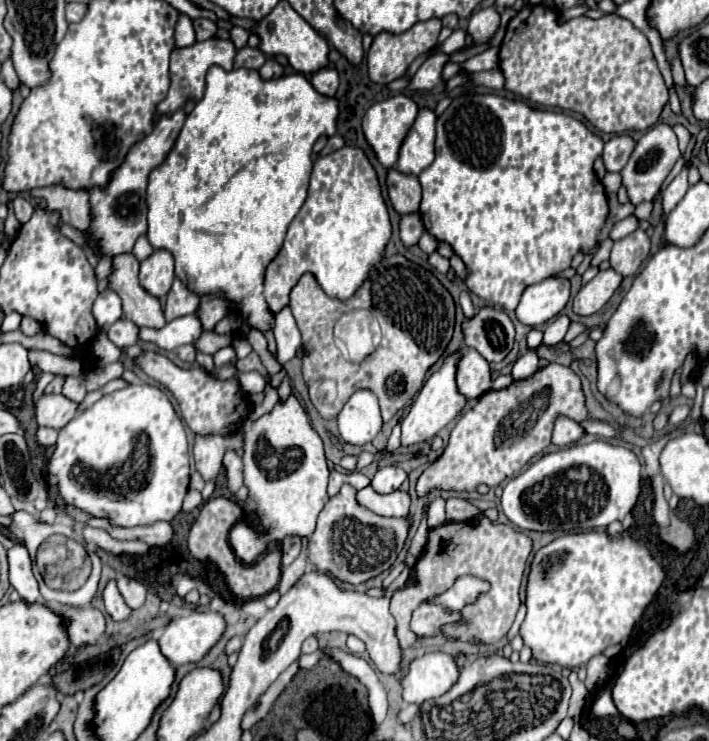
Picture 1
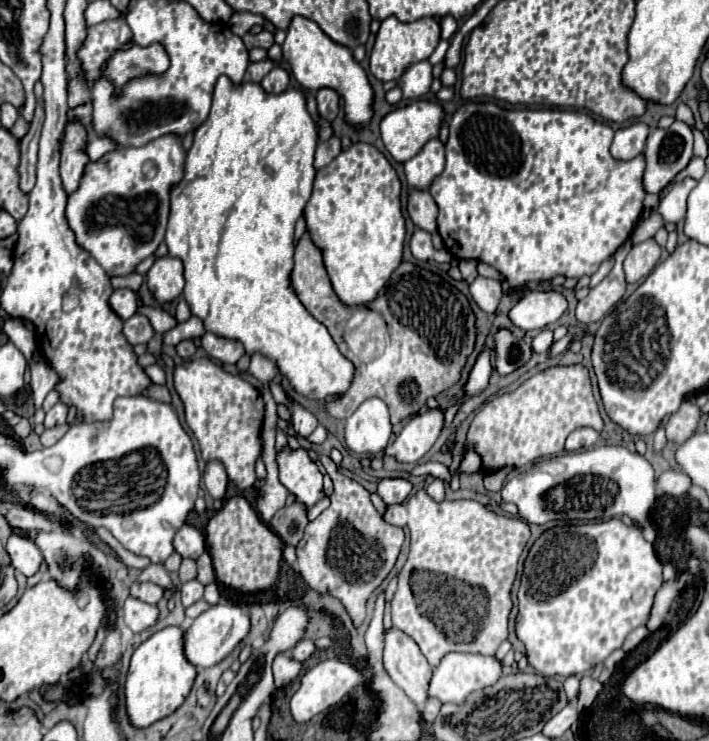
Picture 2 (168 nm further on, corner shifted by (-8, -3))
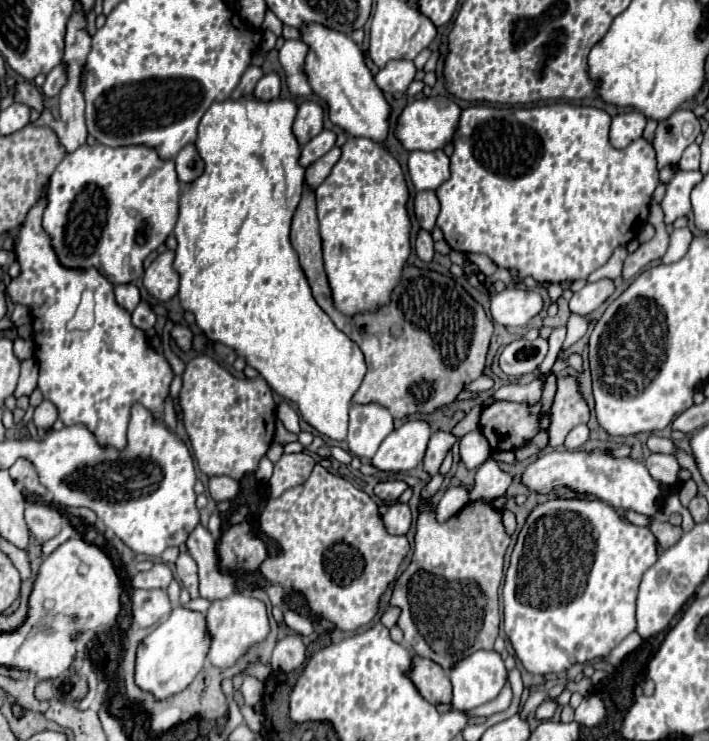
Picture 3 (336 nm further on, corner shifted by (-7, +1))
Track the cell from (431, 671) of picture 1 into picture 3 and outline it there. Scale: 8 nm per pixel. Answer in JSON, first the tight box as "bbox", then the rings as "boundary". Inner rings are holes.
{"bbox":[449,651,507,711],"boundary":[[[475,651],[449,669],[453,685],[451,705],[471,711],[499,695],[507,681],[507,669],[497,651]]]}

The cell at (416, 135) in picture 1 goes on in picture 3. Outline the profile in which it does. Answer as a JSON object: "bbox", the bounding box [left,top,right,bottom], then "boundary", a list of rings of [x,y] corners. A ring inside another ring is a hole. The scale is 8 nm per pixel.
{"bbox":[407,151,449,191],"boundary":[[[413,151],[407,161],[411,181],[417,191],[423,189],[437,189],[443,181],[449,179],[449,157],[437,151]]]}

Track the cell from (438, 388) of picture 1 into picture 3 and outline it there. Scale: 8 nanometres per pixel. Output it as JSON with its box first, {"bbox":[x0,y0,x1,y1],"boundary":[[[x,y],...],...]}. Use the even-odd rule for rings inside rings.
{"bbox":[373,421,431,471],"boundary":[[[407,421],[385,437],[373,457],[373,465],[381,471],[409,471],[423,459],[429,437],[431,425],[427,421]]]}

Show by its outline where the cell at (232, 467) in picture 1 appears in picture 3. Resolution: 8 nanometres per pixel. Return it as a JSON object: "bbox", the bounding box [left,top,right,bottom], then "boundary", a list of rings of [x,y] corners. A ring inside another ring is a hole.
{"bbox":[179,355,275,481],"boundary":[[[199,355],[185,365],[179,399],[193,455],[205,475],[227,475],[239,481],[257,469],[275,433],[275,401],[261,377],[239,379],[211,357]]]}

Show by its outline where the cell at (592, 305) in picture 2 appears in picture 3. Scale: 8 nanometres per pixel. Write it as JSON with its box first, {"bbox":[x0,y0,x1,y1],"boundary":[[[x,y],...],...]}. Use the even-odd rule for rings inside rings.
{"bbox":[569,279,615,315],"boundary":[[[611,279],[587,283],[581,291],[577,291],[571,297],[569,309],[571,309],[571,313],[577,313],[577,315],[589,315],[589,313],[597,311],[597,307],[601,303],[605,303],[609,299],[609,295],[613,295],[613,291],[615,291],[615,283]]]}

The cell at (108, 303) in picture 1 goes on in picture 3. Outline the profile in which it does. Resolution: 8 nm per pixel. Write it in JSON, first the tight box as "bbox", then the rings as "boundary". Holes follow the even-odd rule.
{"bbox":[115,283,139,313],"boundary":[[[127,283],[127,285],[115,285],[115,299],[117,299],[117,303],[123,307],[123,309],[127,309],[129,313],[139,305],[139,289],[135,287],[135,285],[131,285],[131,283]]]}

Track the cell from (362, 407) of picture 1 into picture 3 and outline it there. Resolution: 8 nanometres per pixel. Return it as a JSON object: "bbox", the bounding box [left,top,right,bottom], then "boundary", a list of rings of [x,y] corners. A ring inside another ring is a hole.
{"bbox":[349,403,393,457],"boundary":[[[379,403],[353,405],[349,409],[349,451],[357,457],[373,457],[381,441],[393,431],[391,413]]]}

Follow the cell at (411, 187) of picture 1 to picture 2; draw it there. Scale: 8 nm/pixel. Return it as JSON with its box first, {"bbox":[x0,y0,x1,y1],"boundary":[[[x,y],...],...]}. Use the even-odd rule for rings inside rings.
{"bbox":[408,189,438,233],"boundary":[[[412,189],[408,195],[408,215],[414,221],[416,227],[434,233],[436,231],[436,215],[438,215],[438,205],[432,199],[428,191],[418,191]]]}

